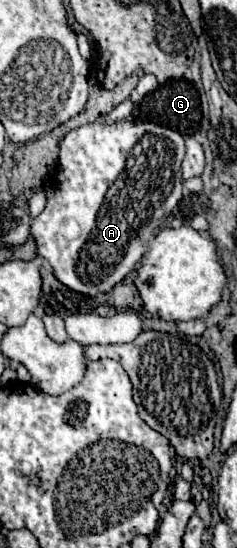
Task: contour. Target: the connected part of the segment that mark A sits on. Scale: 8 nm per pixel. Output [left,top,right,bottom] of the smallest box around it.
[30,115,184,297]

